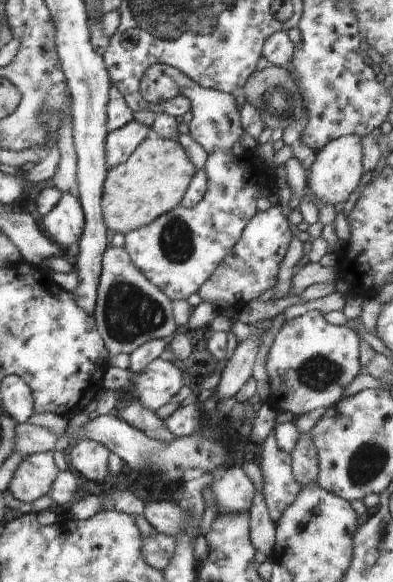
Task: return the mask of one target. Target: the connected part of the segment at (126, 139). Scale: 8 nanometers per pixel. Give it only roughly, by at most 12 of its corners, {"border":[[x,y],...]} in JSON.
{"border":[[139,121],[109,132],[106,167],[124,160],[146,139],[151,128]]}

